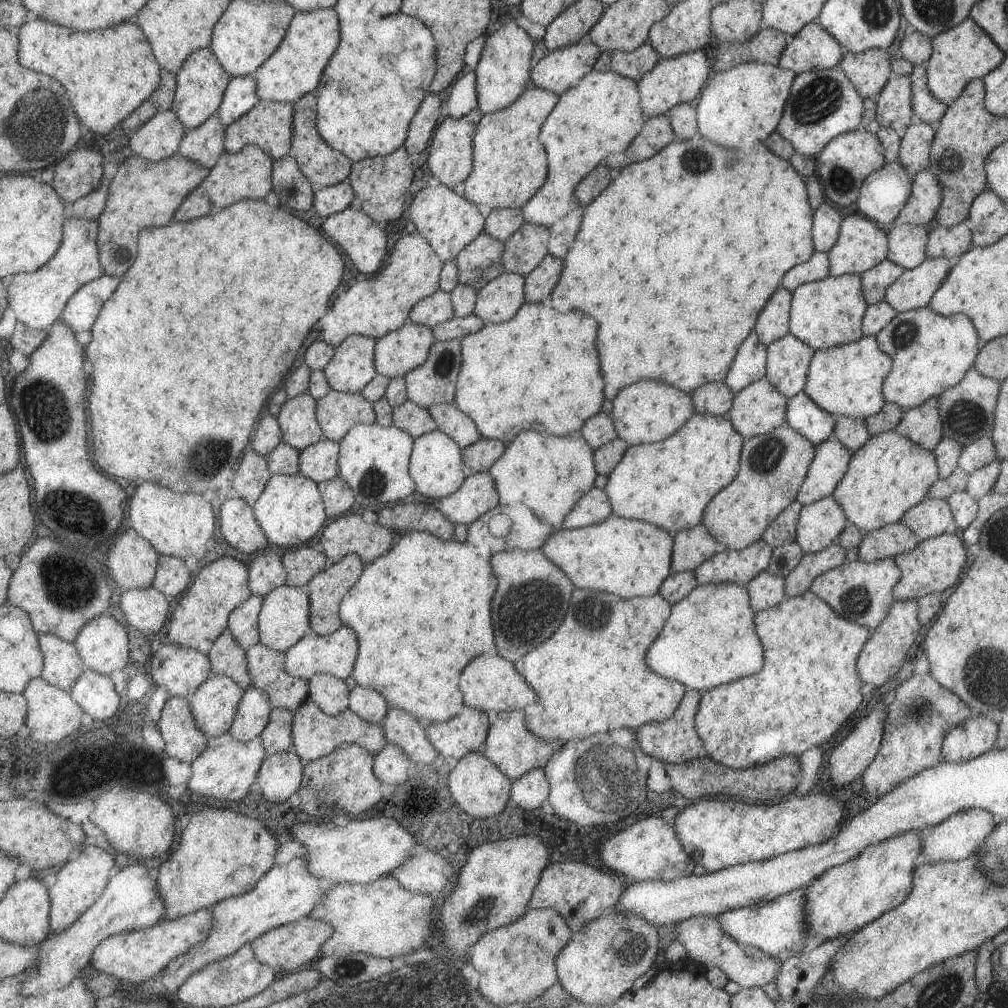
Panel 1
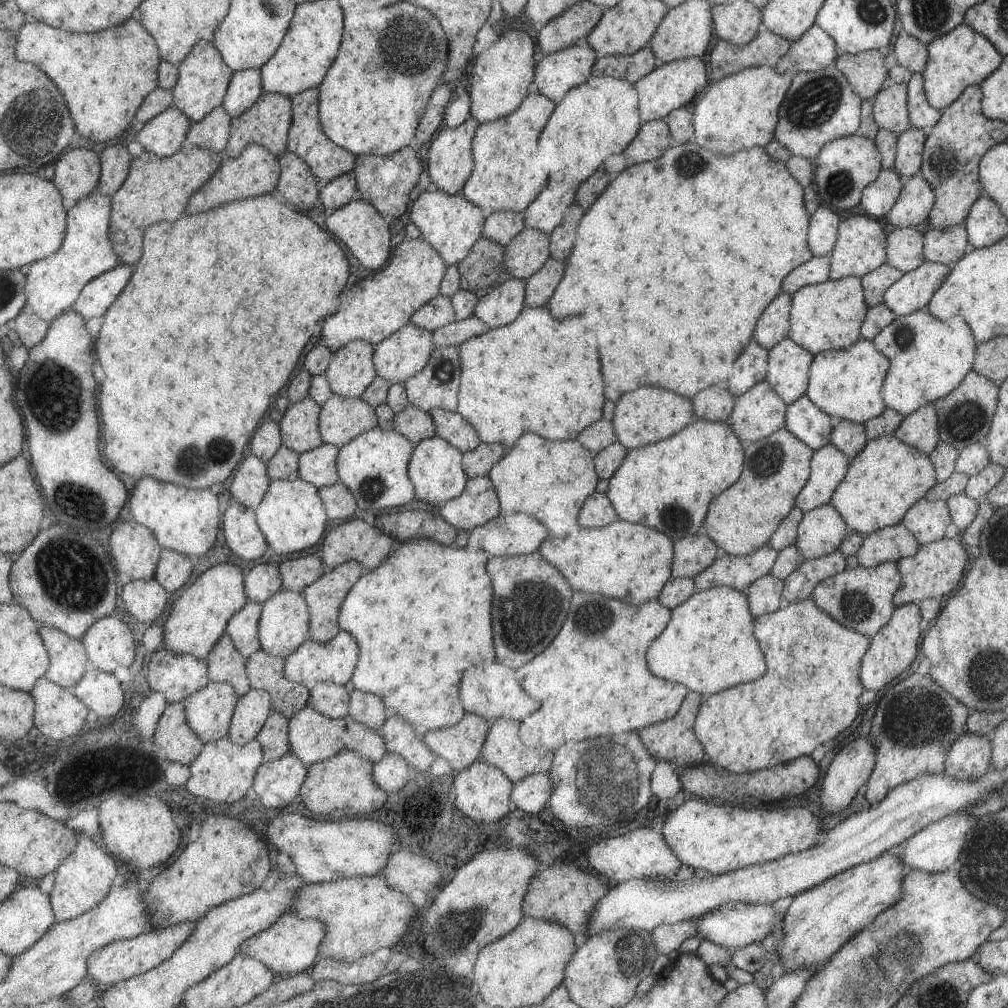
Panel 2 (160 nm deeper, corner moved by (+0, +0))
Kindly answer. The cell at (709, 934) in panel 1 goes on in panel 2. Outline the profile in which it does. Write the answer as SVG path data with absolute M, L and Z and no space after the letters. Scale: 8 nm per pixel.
M695 920L681 921L672 925L659 925L650 930L657 954L666 954L678 948L685 938L697 936Z

